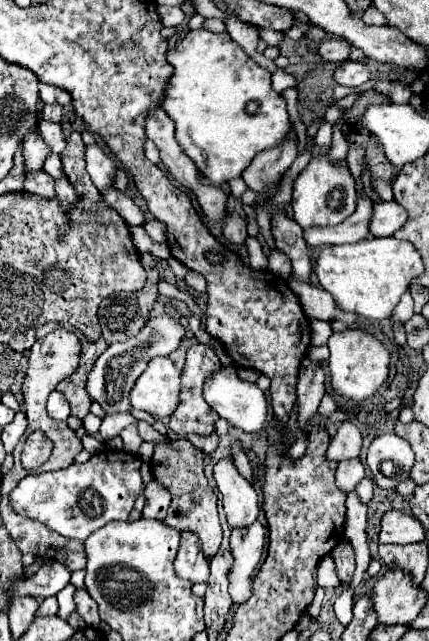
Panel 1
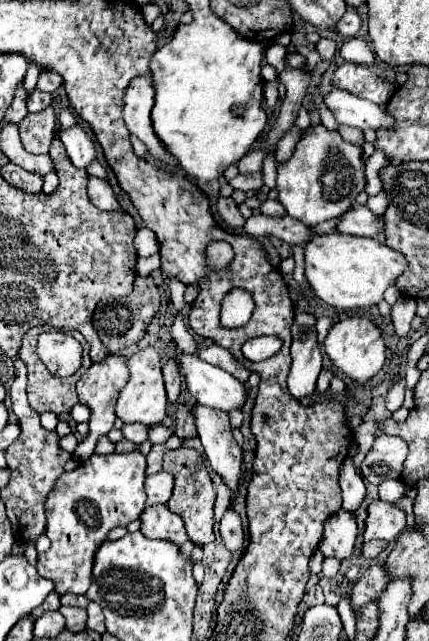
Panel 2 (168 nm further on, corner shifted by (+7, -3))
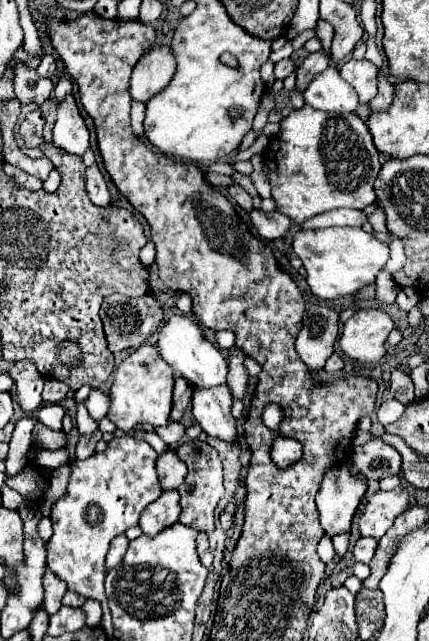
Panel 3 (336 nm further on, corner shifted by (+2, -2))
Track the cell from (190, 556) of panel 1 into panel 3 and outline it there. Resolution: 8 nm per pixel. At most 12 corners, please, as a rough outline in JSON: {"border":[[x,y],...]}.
{"border":[[163,492],[141,512],[143,534],[177,524],[179,494]]}

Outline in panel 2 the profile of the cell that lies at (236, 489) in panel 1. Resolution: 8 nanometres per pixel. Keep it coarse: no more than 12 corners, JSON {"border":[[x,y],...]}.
{"border":[[194,407],[204,453],[226,485],[238,489],[243,456],[230,417]]}

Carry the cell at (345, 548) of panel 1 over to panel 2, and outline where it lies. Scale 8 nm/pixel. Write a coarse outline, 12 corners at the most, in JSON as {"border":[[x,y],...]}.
{"border":[[338,509],[326,519],[318,547],[342,561],[356,541],[354,515]]}

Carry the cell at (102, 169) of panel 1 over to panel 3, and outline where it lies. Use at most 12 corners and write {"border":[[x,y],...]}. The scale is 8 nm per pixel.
{"border":[[73,96],[57,108],[55,146],[83,156],[89,130]]}

